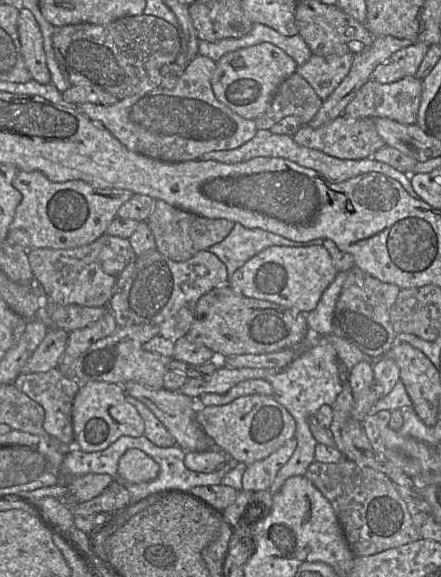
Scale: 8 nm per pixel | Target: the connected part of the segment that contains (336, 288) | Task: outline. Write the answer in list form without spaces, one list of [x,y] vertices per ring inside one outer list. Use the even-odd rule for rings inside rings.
[[[348,271],[338,272],[333,282],[322,294],[317,307],[305,314],[311,334],[326,336],[332,333],[333,313],[347,276]]]

